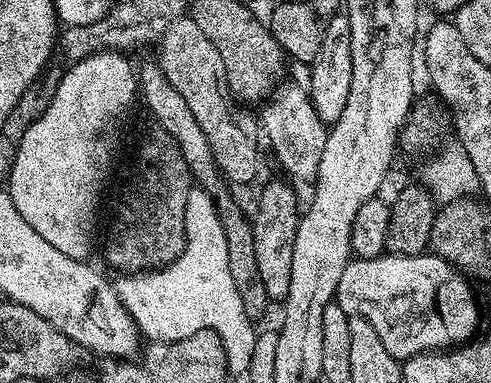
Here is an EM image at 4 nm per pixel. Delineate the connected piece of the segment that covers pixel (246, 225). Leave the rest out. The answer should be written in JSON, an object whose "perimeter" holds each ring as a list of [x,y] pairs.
{"perimeter":[[[157,61],[146,62],[137,71],[140,98],[150,109],[150,114],[163,126],[165,133],[173,138],[180,148],[184,160],[190,169],[190,177],[201,189],[211,196],[217,196],[218,219],[224,228],[224,240],[228,243],[228,268],[232,271],[232,280],[236,284],[236,292],[240,292],[240,304],[244,304],[244,312],[251,320],[258,320],[266,314],[266,305],[271,305],[264,280],[260,280],[260,271],[256,264],[256,240],[254,239],[254,224],[244,211],[238,207],[238,202],[230,194],[222,194],[228,189],[228,183],[218,170],[212,148],[208,144],[208,136],[196,124],[196,116],[192,116],[192,108],[188,108],[184,96],[168,84],[168,76],[164,76]]]}

